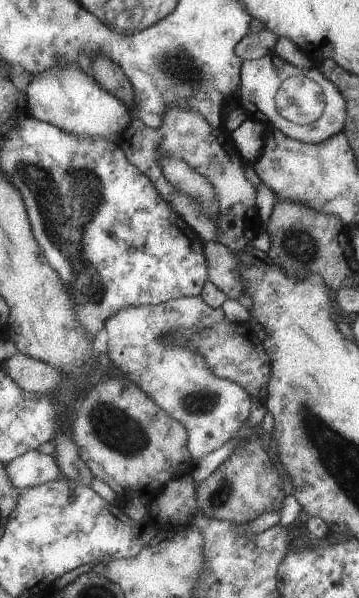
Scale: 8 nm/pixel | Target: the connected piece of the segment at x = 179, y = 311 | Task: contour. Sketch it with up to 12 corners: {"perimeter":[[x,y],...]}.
{"perimeter":[[198,294],[122,308],[107,358],[185,426],[194,462],[248,418],[240,384],[170,332],[224,319]]}

